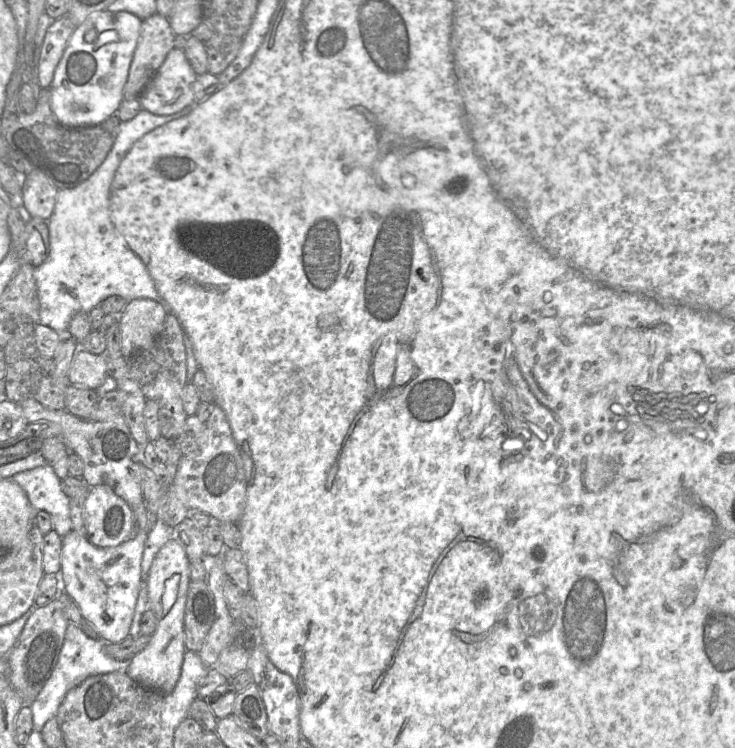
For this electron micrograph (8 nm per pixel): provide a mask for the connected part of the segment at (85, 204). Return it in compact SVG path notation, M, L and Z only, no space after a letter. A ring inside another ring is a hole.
M192 103L171 115L156 115L142 109L133 119L120 123L110 152L88 179L76 187L59 189L54 211L47 220L49 254L41 265L34 268L40 324L69 337L68 326L76 312L89 312L112 295L119 295L128 302L148 298L166 307L167 314L173 312L145 263L129 248L112 223L110 188L120 163L138 140L150 131L188 115L195 105Z

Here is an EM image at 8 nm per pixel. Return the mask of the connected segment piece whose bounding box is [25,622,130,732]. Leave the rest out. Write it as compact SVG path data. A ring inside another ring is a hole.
M69 622L58 660L50 677L37 697L30 704L25 704L29 705L32 711L33 730L41 732L45 723L51 718L56 717L67 692L86 678L111 672L126 671L130 660L118 661L111 658L104 652L104 645L105 642L102 639L91 639L76 623Z

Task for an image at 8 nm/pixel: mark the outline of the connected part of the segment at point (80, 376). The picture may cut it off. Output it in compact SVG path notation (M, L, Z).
M79 349L71 362L67 380L76 387L97 389L106 376L106 354L92 354Z

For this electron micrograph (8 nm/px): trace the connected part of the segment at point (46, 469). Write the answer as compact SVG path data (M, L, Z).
M43 465L29 470L18 472L11 478L26 493L28 500L35 510L45 510L50 514L52 529L62 538L72 530L70 519L69 498L60 487L60 480L50 465Z

